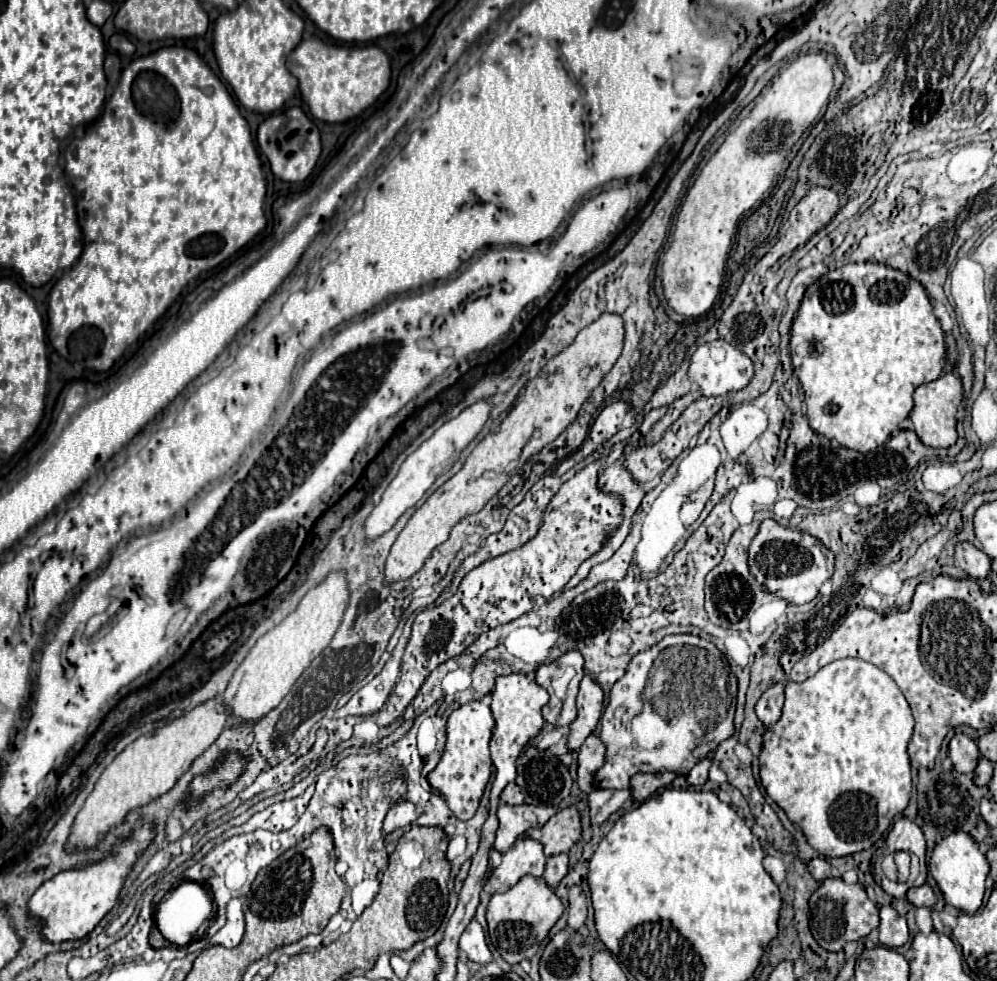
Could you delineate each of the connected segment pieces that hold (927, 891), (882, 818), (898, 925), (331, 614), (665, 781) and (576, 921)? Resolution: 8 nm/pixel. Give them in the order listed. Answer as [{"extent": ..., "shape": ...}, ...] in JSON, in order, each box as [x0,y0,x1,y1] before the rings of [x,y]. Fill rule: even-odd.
[{"extent":[907,883,937,907],"shape":[[[927,883],[921,885],[921,887],[911,887],[911,889],[907,891],[907,899],[909,899],[915,907],[933,907],[935,901],[937,901],[933,889],[931,889]]]},{"extent":[759,657,915,857],"shape":[[[853,657],[833,661],[833,663],[825,665],[823,669],[819,669],[813,677],[809,677],[803,683],[787,683],[783,717],[763,737],[763,749],[761,749],[761,757],[759,757],[759,761],[761,761],[761,785],[765,787],[767,795],[787,813],[787,817],[795,825],[801,827],[801,831],[807,837],[807,841],[811,843],[811,847],[817,849],[821,855],[845,857],[845,855],[853,855],[857,851],[869,849],[875,841],[879,841],[883,837],[889,823],[899,813],[903,813],[903,809],[909,803],[909,797],[911,797],[911,765],[909,765],[907,745],[911,741],[913,727],[915,727],[915,721],[911,715],[909,703],[905,701],[897,683],[883,669],[879,669],[873,663],[867,663],[863,659],[853,659]]]},{"extent":[877,905,909,949],"shape":[[[889,905],[881,907],[879,917],[881,917],[881,923],[879,923],[877,931],[879,931],[881,945],[895,949],[895,947],[901,947],[903,943],[909,941],[907,921],[893,907],[889,907]]]},{"extent":[223,571,351,723],"shape":[[[331,571],[319,585],[305,593],[295,611],[291,611],[277,627],[257,639],[243,663],[235,669],[229,687],[223,693],[223,699],[229,705],[235,721],[249,719],[253,723],[253,719],[259,719],[277,707],[299,675],[331,643],[349,605],[349,597],[351,593],[345,571]]]},{"extent":[631,773,677,801],"shape":[[[637,773],[631,777],[631,793],[637,801],[643,801],[657,789],[667,787],[675,777],[677,773]]]},{"extent":[569,885,587,929],"shape":[[[579,885],[569,889],[569,927],[579,929],[587,919],[587,897]]]}]

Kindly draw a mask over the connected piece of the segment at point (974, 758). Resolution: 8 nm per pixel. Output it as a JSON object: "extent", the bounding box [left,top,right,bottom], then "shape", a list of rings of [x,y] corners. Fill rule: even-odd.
{"extent":[949,733,979,773],"shape":[[[955,733],[949,741],[949,759],[959,773],[971,773],[979,761],[979,747],[969,735]]]}

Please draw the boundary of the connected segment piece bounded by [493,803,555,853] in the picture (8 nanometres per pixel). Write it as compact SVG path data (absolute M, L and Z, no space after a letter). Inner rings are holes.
M499 805L499 829L495 839L495 849L505 853L529 827L541 827L555 813L553 807L537 807L537 805Z

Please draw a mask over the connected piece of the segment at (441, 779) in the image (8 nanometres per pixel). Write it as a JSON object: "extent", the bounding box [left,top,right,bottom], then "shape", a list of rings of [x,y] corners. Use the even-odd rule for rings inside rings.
{"extent":[427,697,493,821],"shape":[[[487,697],[461,705],[447,719],[445,751],[443,751],[437,767],[427,775],[429,785],[441,793],[441,797],[449,805],[451,813],[461,821],[467,821],[475,815],[475,811],[479,807],[479,799],[489,783],[489,777],[491,777],[491,757],[489,757],[491,731],[493,731],[493,715],[491,715]]]}

